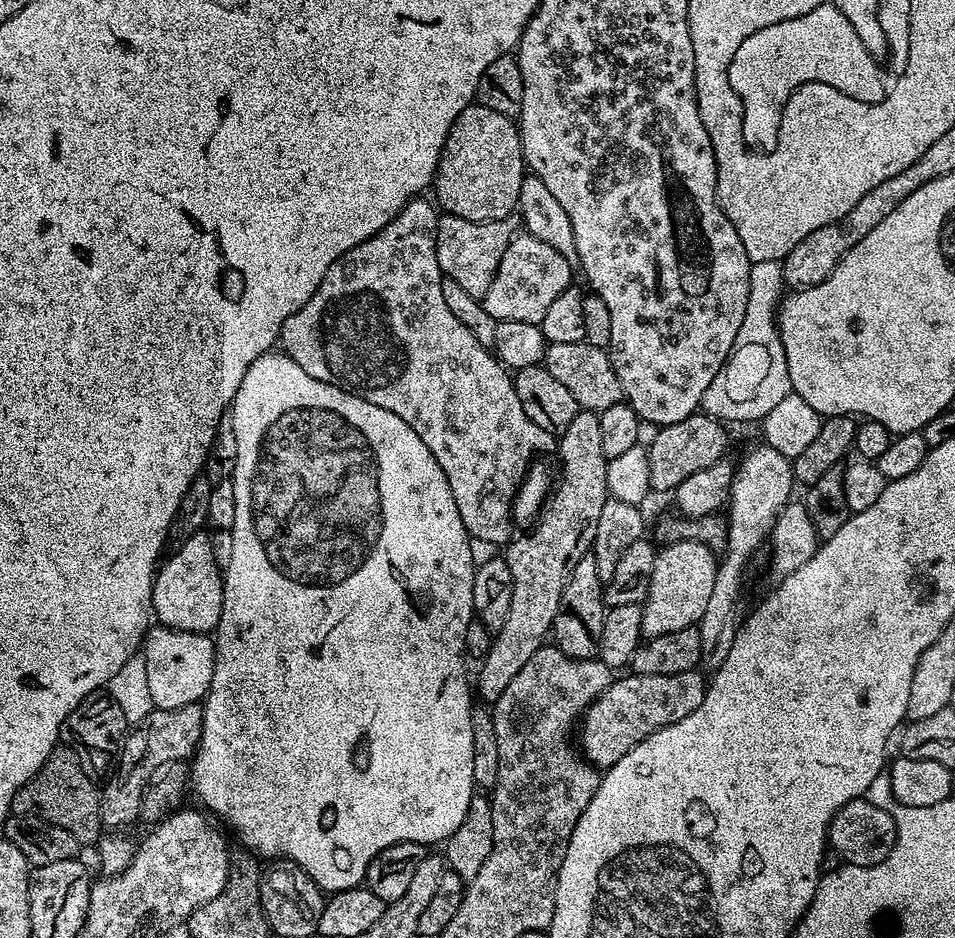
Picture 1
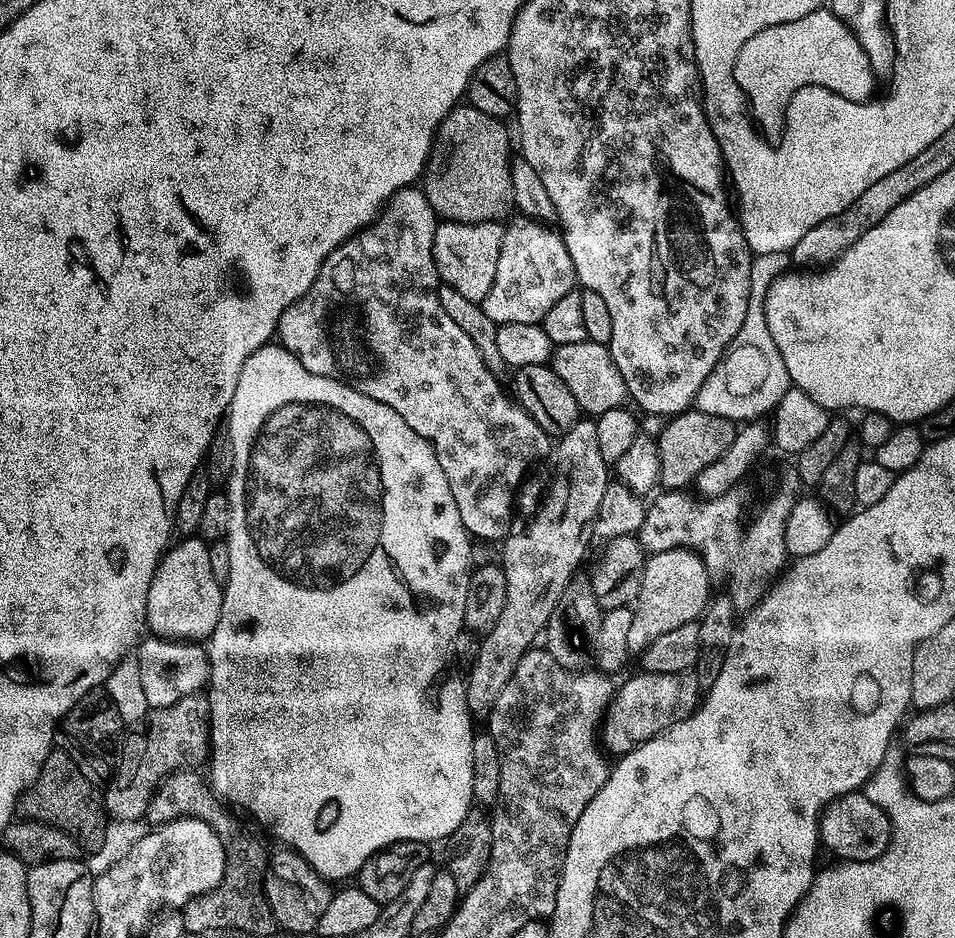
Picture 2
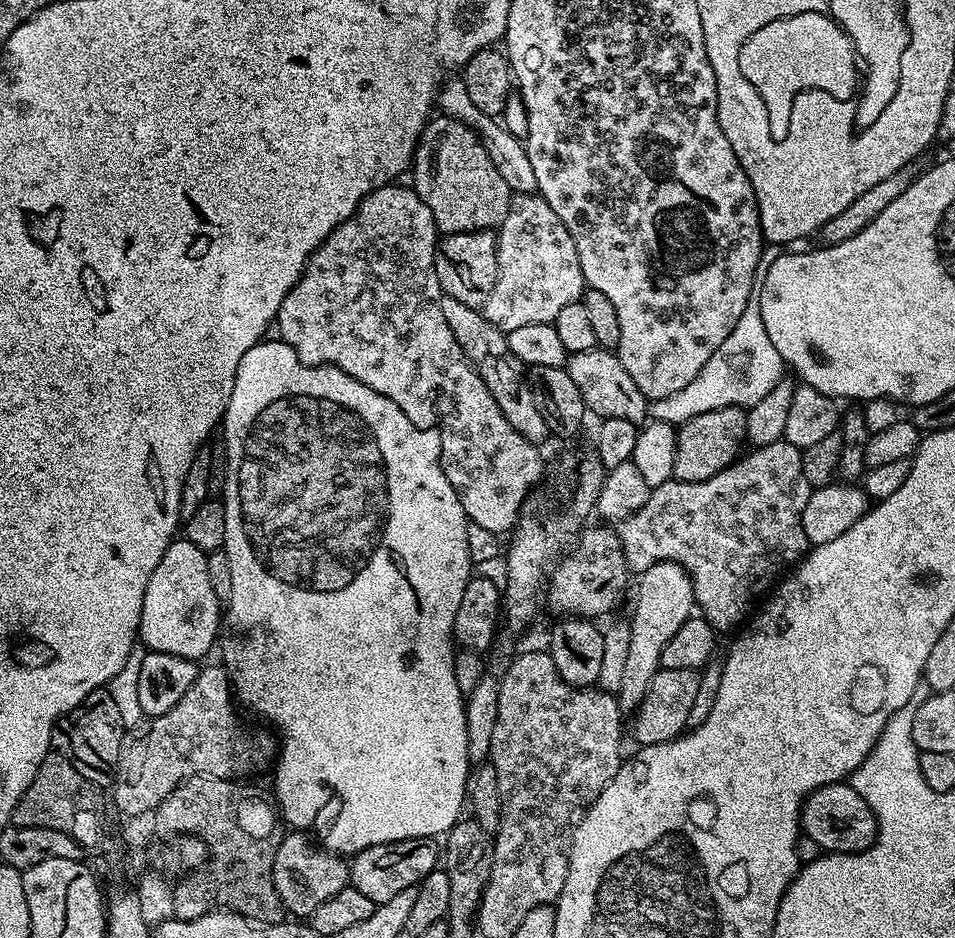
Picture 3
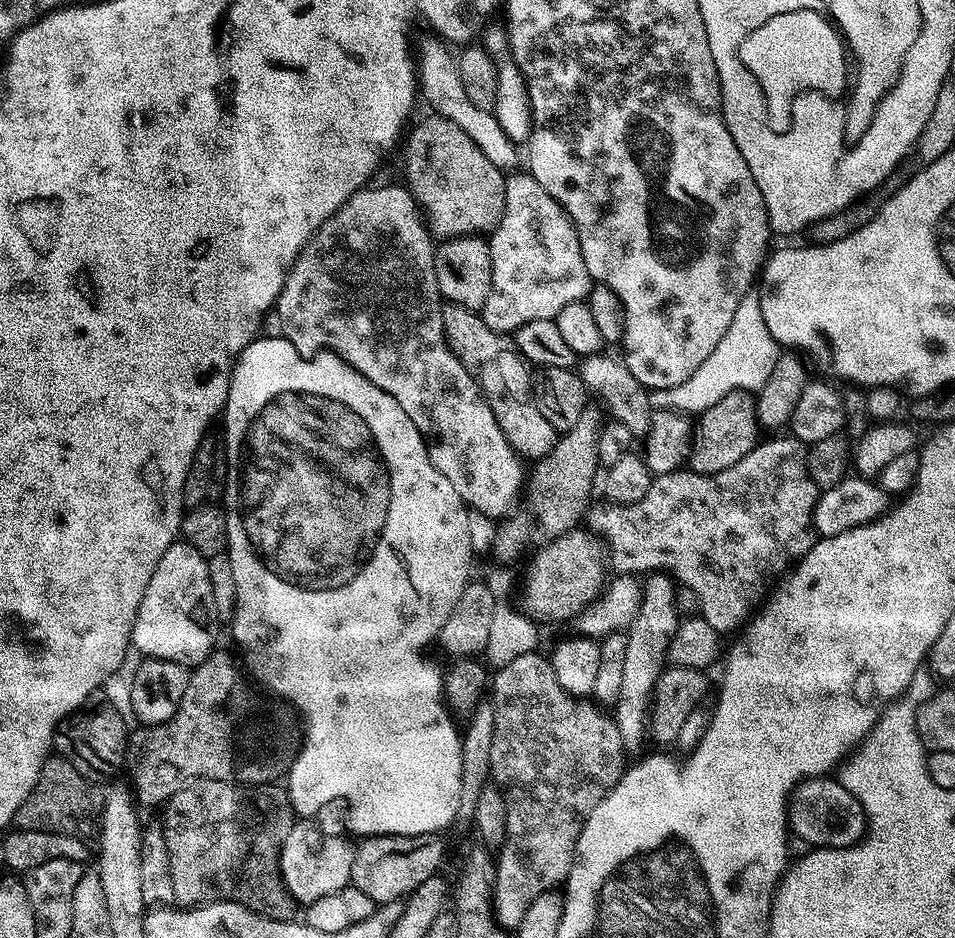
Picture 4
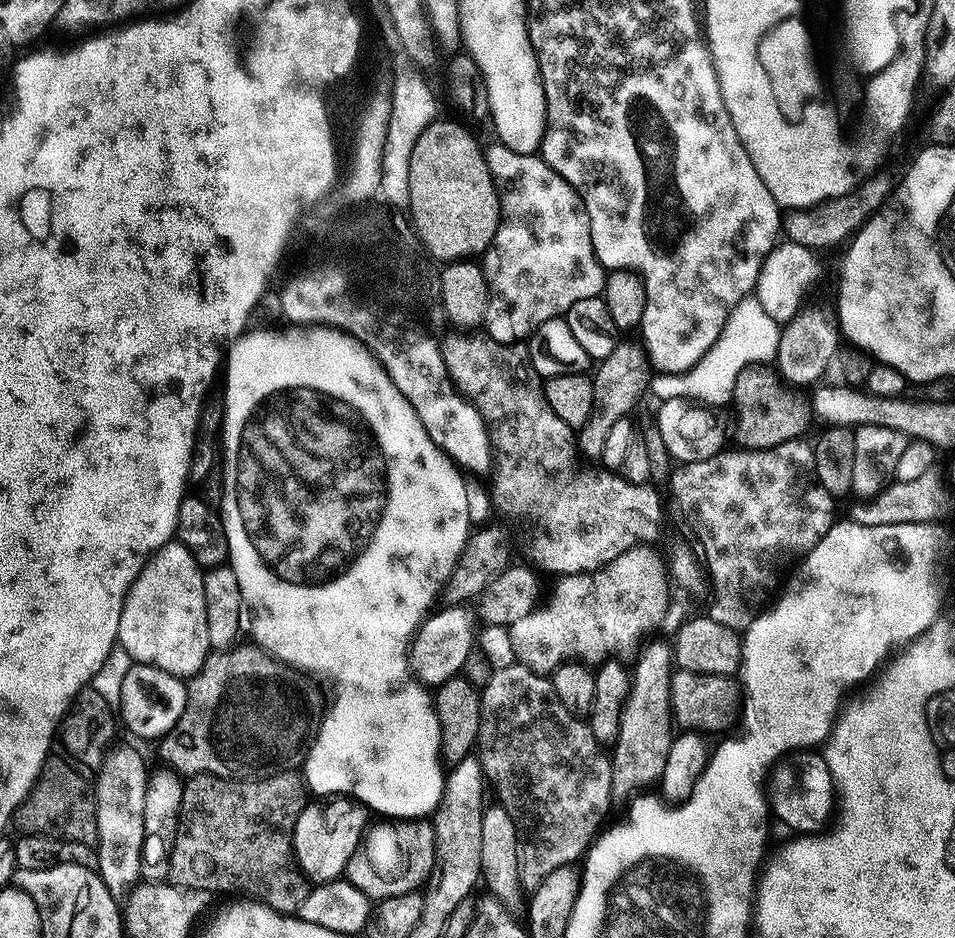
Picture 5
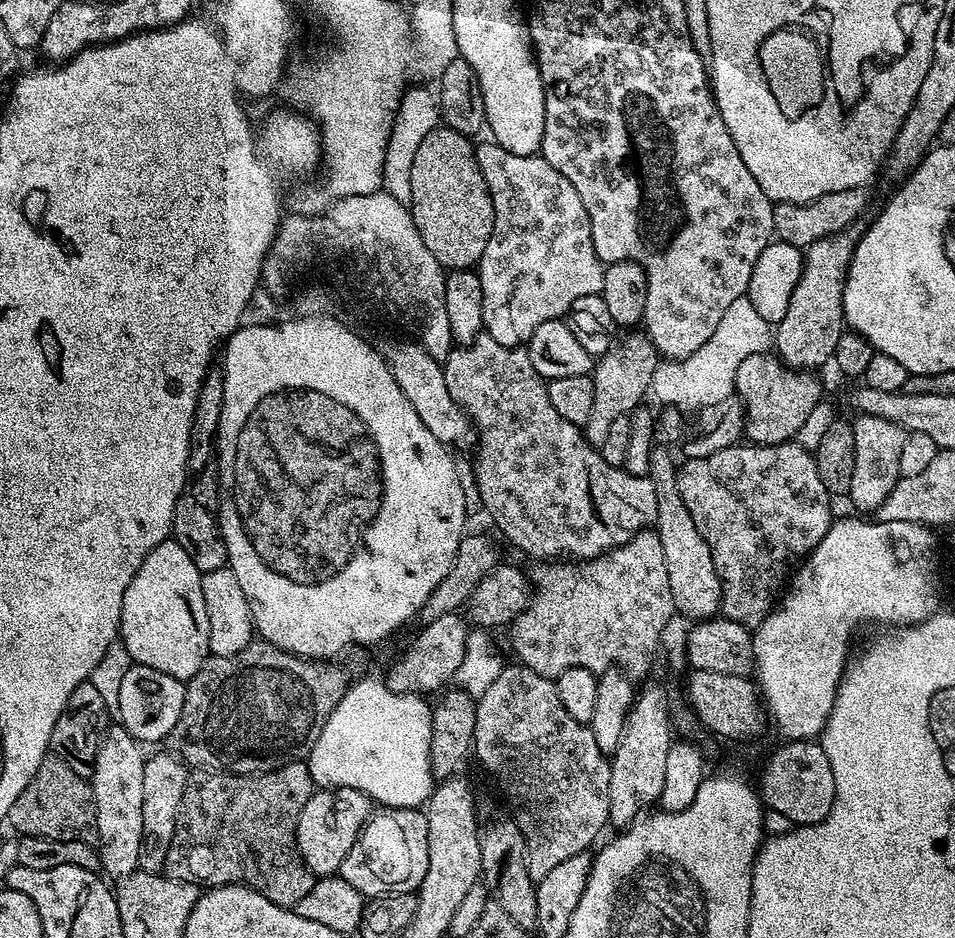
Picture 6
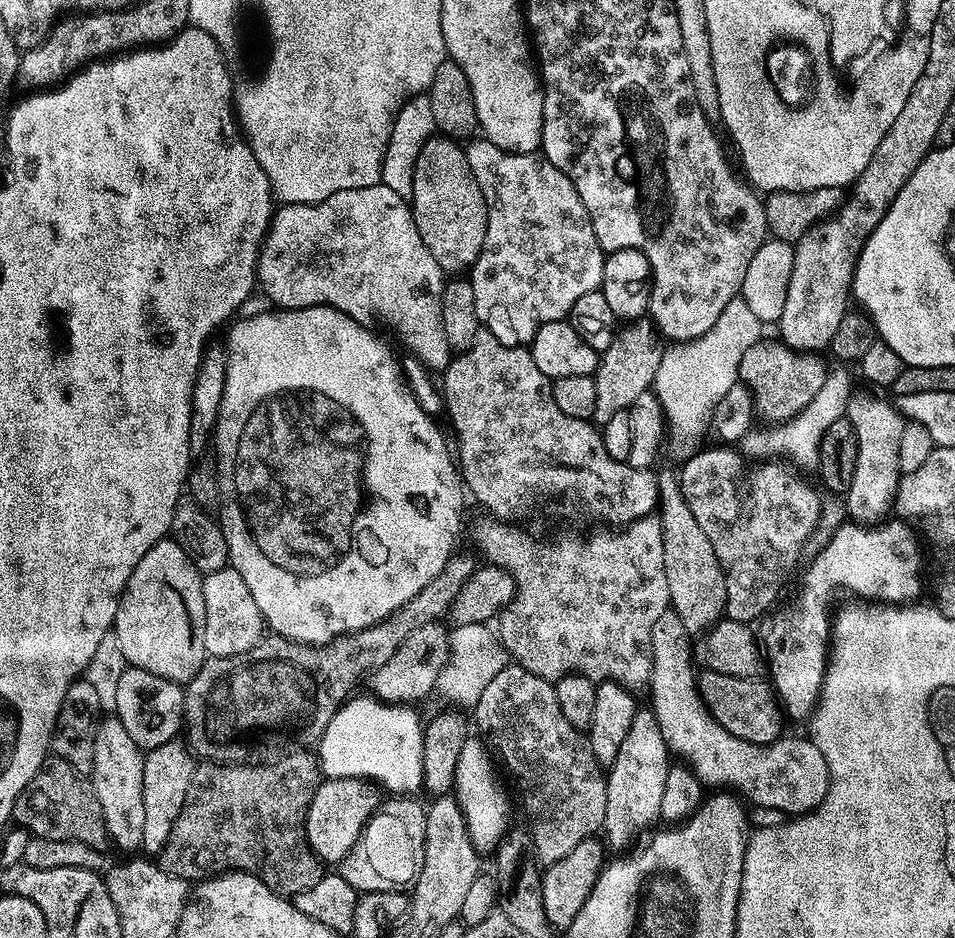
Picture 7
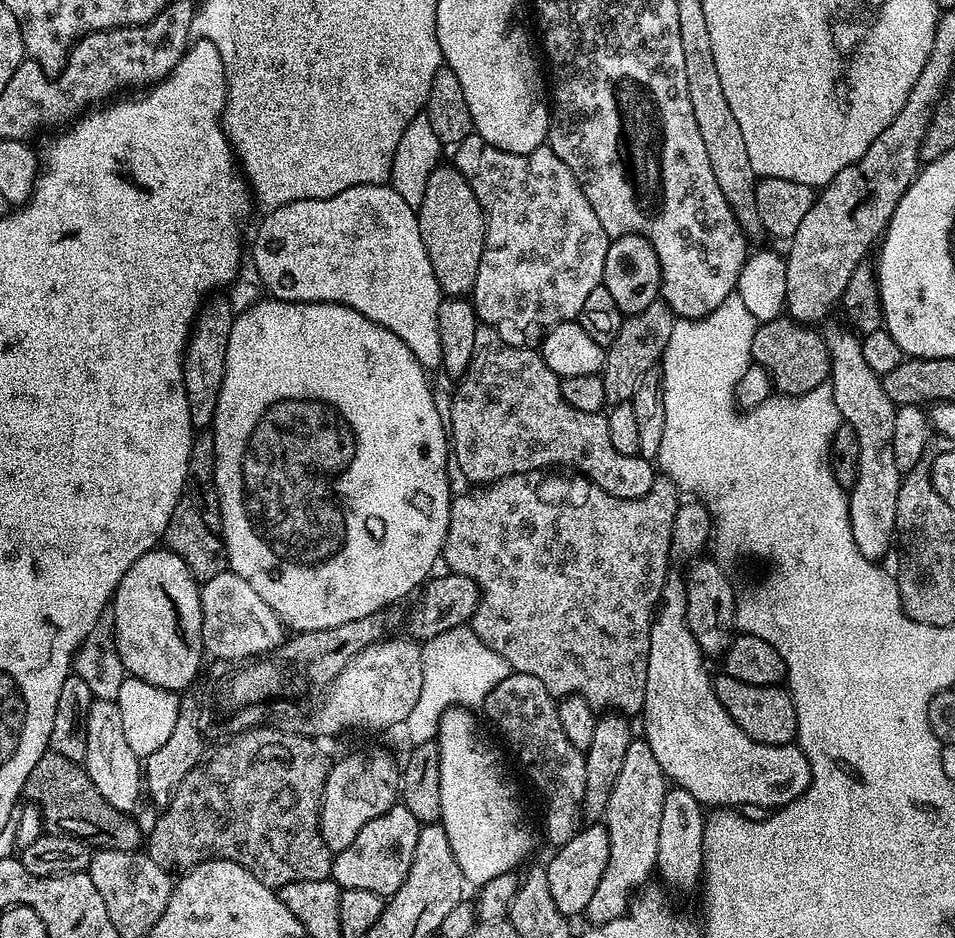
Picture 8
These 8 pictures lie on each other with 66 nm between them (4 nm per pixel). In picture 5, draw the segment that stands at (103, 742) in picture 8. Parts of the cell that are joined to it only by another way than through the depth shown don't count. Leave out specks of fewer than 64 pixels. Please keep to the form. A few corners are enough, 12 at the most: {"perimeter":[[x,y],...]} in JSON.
{"perimeter":[[132,748],[95,773],[98,869],[117,902],[141,879],[150,777]]}

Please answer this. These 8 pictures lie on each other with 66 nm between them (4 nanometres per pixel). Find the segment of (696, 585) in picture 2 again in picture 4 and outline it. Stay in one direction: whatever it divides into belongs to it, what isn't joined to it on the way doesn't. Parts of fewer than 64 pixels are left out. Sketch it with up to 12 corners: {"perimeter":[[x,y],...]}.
{"perimeter":[[652,574],[626,629],[614,719],[625,753],[649,735],[678,627],[677,585]]}

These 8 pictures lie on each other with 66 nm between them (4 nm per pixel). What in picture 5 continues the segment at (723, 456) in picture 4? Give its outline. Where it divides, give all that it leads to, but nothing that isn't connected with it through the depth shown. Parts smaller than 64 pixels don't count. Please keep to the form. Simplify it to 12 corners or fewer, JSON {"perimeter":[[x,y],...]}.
{"perimeter":[[768,370],[734,382],[741,449],[805,435],[805,401],[779,392]]}

